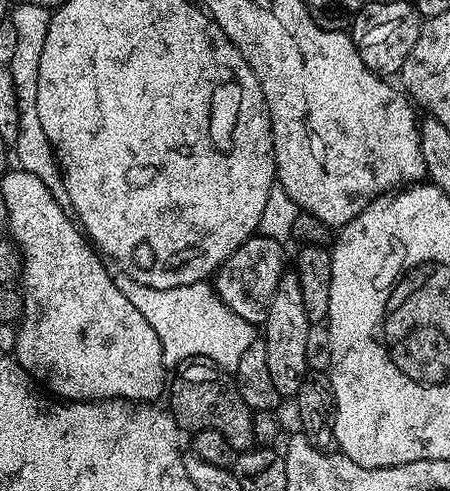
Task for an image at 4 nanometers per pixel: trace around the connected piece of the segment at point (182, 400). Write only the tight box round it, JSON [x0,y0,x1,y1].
[167,361,254,453]

